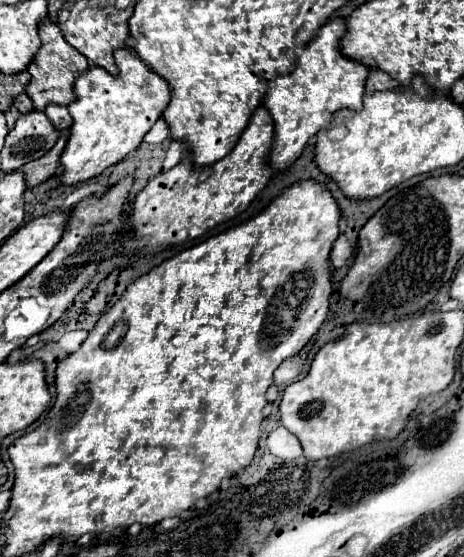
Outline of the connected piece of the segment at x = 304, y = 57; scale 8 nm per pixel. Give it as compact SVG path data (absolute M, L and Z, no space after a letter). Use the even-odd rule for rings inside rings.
M343 18L329 20L317 36L303 48L299 54L297 68L285 78L277 78L269 84L265 108L269 110L275 126L273 148L269 154L269 166L275 170L289 168L303 152L307 140L315 136L321 128L327 128L335 116L335 112L349 108L361 110L363 108L363 94L365 94L365 80L369 70L353 62L337 50L339 38L345 32Z

